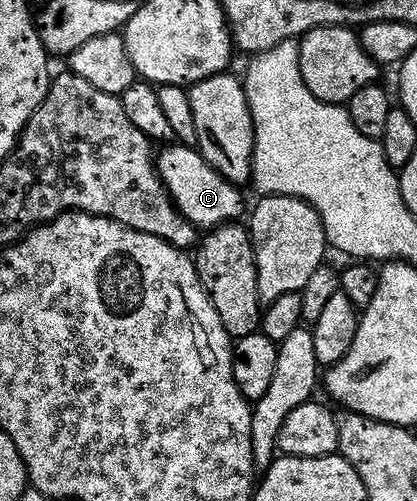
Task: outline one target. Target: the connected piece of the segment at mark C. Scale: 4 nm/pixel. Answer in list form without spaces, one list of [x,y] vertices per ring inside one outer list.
[[[168,144],[164,150],[155,155],[156,171],[160,173],[162,184],[167,188],[172,201],[176,203],[178,212],[186,216],[193,226],[207,232],[213,226],[223,226],[226,222],[235,222],[245,213],[244,198],[240,195],[241,187],[237,183],[226,180],[200,155],[200,151],[179,144]]]

